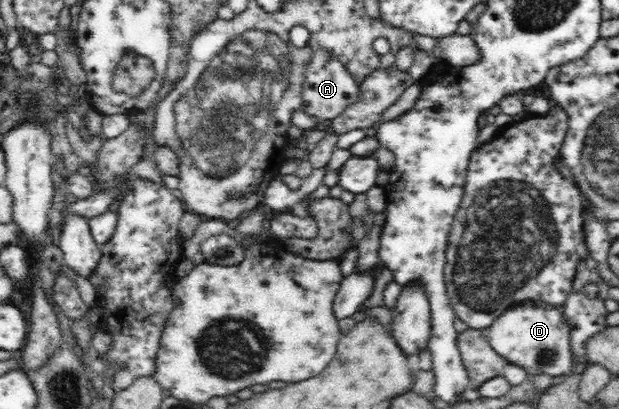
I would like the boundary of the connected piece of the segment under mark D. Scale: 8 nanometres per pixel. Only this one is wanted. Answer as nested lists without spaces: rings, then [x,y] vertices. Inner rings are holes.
[[[524,301],[512,309],[506,309],[506,313],[501,313],[490,327],[483,330],[467,328],[459,333],[458,349],[469,381],[476,385],[502,376],[507,362],[523,367],[532,377],[544,373],[551,376],[567,375],[575,369],[570,331],[567,317],[560,313],[558,306]]]

